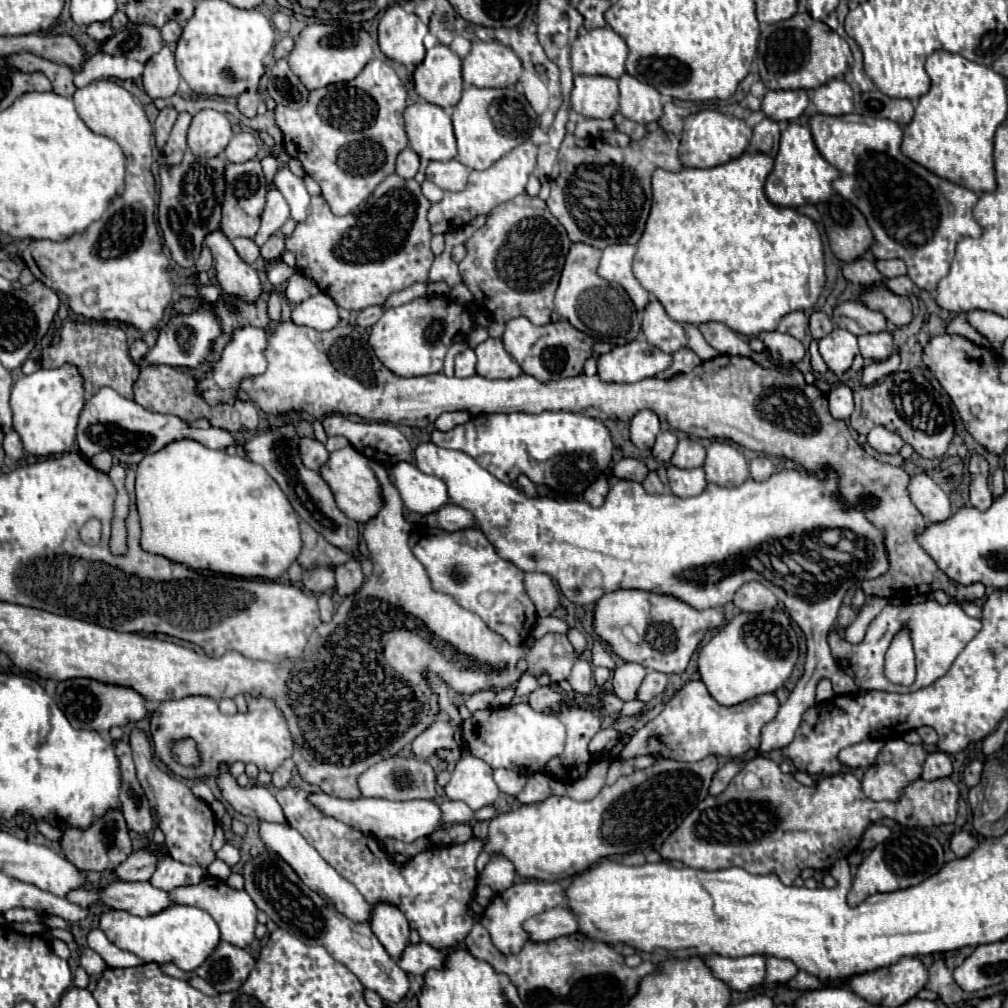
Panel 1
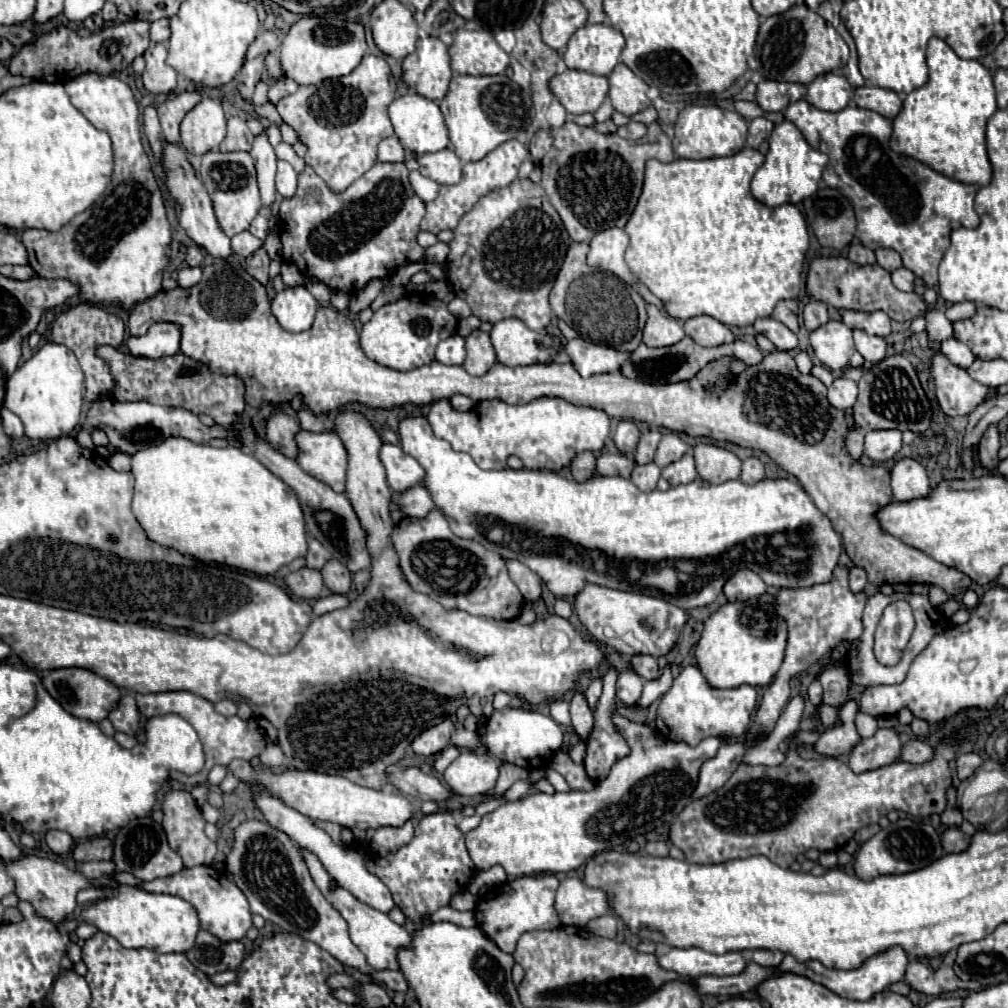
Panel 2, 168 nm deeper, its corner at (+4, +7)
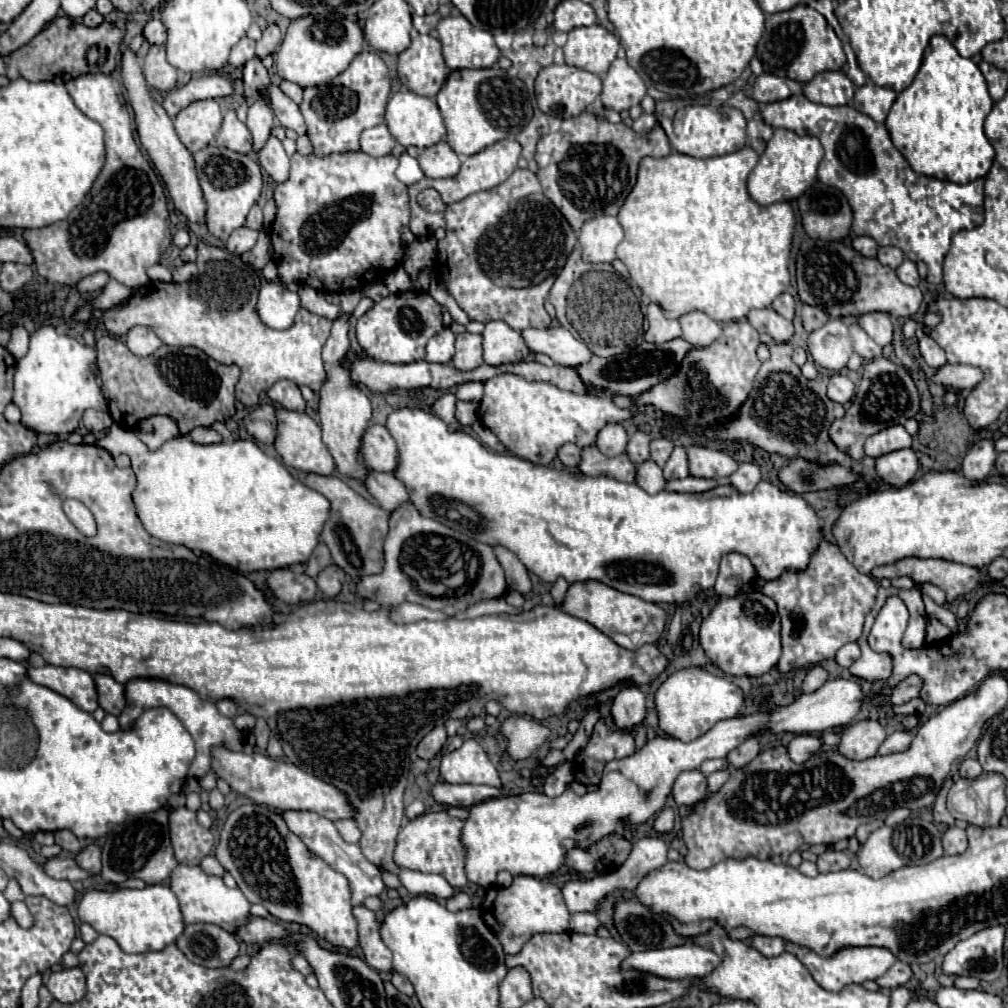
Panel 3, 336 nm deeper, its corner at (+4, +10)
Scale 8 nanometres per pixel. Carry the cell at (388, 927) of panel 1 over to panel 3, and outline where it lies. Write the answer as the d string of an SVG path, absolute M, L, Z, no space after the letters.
M285 810L283 812L283 820L287 822L287 828L293 834L297 834L303 840L303 844L315 856L323 858L335 872L343 874L349 880L351 894L353 894L353 906L361 904L369 896L381 896L383 894L385 884L381 880L381 870L363 856L363 852L361 852L361 848L357 844L347 844L339 836L339 832L337 832L337 828L335 828L335 824L331 820L319 816L317 812L299 812L299 810Z

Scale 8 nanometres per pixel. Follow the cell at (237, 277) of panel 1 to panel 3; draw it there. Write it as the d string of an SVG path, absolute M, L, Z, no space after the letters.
M127 50L123 54L123 80L125 80L127 92L129 92L129 102L131 102L133 112L135 112L135 124L137 124L139 140L141 140L143 148L147 150L147 154L151 156L155 168L159 170L175 208L189 222L203 224L205 222L207 204L203 202L203 190L199 186L199 178L197 178L197 172L195 172L193 154L179 140L179 136L177 136L177 132L173 128L173 120L167 116L167 112L161 108L161 104L153 98L153 94L149 94L149 86L145 82L145 76L141 72L137 56L131 50Z

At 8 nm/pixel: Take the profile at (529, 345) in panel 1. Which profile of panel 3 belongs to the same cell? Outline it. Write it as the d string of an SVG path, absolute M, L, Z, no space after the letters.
M487 322L483 332L483 358L487 364L527 360L527 344L519 330L511 330L505 322Z

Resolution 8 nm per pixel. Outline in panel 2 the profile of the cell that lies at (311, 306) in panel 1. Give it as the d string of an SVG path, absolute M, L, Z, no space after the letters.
M287 287L271 301L271 313L279 325L291 333L301 333L311 327L315 319L317 299L305 287Z

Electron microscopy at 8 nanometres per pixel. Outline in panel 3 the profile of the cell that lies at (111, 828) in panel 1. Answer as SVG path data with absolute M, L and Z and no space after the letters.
M89 844L85 846L77 856L75 856L77 864L83 868L83 870L89 870L93 874L99 874L101 872L101 848L97 844Z

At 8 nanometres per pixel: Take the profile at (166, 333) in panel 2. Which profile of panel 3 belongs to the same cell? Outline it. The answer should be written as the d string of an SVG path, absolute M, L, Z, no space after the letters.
M133 326L125 336L125 342L135 356L149 356L163 346L163 340L149 326Z

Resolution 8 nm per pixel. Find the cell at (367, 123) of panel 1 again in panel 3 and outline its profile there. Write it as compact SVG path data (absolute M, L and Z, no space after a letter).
M369 50L355 56L345 72L335 76L331 82L305 88L299 110L307 124L307 136L313 144L313 154L325 158L335 152L361 150L359 136L363 130L385 122L385 106L391 94L391 80L385 62Z

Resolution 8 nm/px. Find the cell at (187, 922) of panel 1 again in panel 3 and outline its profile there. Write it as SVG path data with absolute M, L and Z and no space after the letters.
M165 884L145 886L143 890L89 890L79 902L79 920L91 924L99 934L107 934L125 952L149 952L149 950L163 950L171 942L179 938L185 930L183 914L179 910L179 900Z

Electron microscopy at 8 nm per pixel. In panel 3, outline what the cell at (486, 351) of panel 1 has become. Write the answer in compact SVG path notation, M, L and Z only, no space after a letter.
M463 332L455 342L453 366L459 370L475 370L483 364L483 338L481 334Z

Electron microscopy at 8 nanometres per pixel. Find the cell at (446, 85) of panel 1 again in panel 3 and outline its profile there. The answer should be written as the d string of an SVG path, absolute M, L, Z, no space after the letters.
M431 34L411 36L411 46L399 54L397 72L403 86L415 94L437 96L449 74L441 54L441 42Z

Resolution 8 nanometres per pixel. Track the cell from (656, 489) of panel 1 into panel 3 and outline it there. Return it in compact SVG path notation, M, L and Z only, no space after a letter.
M647 460L637 466L637 476L635 482L645 490L645 492L661 492L665 488L665 478L661 474L661 468Z

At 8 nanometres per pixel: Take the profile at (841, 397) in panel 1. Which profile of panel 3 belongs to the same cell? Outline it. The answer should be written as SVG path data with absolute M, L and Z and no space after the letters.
M835 374L829 378L829 388L827 388L827 396L833 400L833 402L839 402L839 404L847 404L855 394L855 384L847 378L847 376L841 376L841 374Z

